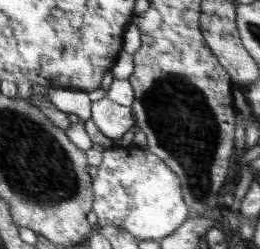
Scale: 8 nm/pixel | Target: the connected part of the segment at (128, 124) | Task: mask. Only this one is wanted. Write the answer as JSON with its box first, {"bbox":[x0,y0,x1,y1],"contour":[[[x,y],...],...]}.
{"bbox":[91,97,135,140],"contour":[[[107,97],[92,102],[91,118],[100,133],[112,140],[121,138],[130,129],[135,130],[131,106],[118,105]]]}

